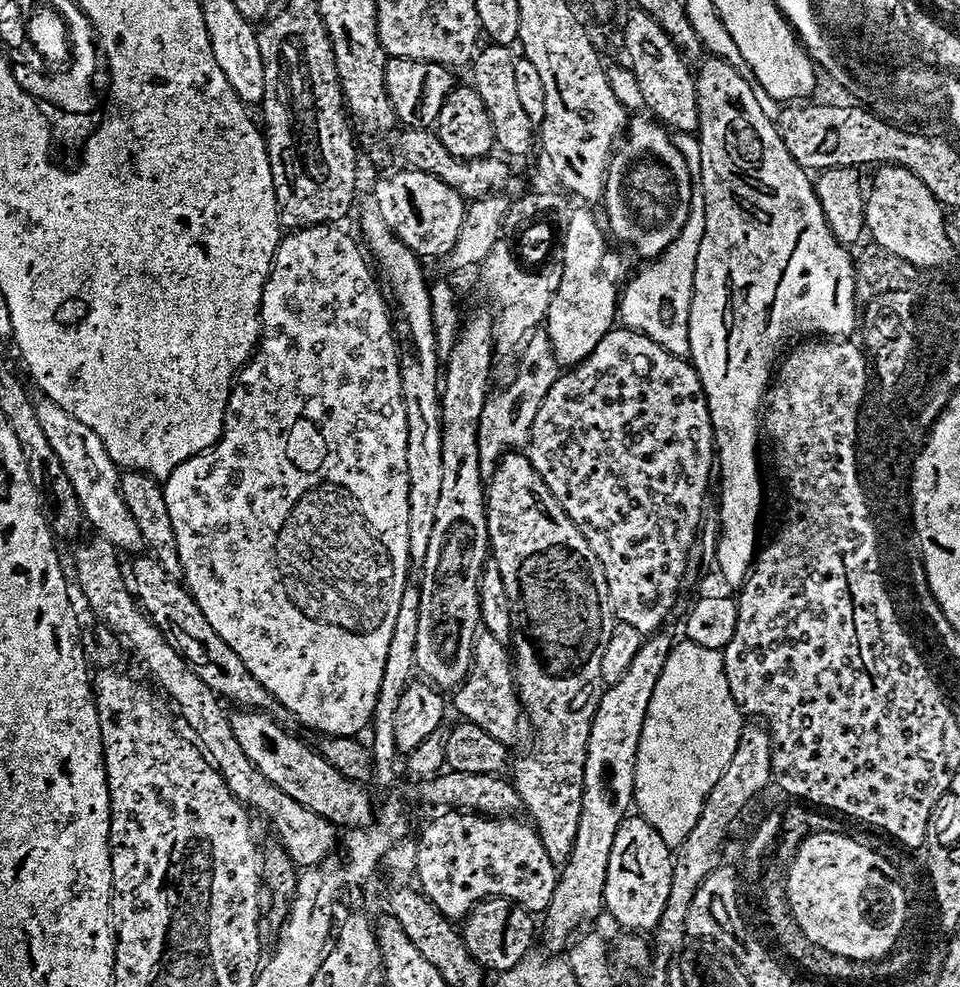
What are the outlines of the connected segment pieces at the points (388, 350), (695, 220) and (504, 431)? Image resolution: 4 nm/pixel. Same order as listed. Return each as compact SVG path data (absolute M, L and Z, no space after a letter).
M332 222L310 224L306 228L289 231L281 239L280 245L276 248L276 256L272 259L272 273L264 284L260 299L260 338L248 363L240 369L232 385L232 393L228 396L228 405L224 415L224 433L207 452L200 452L197 456L186 458L162 484L166 498L166 510L170 510L170 526L174 526L174 538L178 542L178 558L182 562L184 570L182 578L188 591L198 602L202 614L206 614L206 622L210 622L210 626L214 626L214 630L218 630L222 642L226 642L226 646L230 646L230 650L234 650L234 654L238 654L238 658L242 658L246 670L250 670L250 674L254 674L254 678L258 678L258 682L262 682L262 686L266 686L266 690L280 703L281 709L285 713L293 712L298 719L312 728L317 728L317 733L328 736L356 736L363 728L365 731L371 725L379 687L386 681L384 671L388 668L388 651L391 650L392 642L394 642L395 619L398 616L399 602L402 600L403 588L410 580L410 576L408 576L408 568L410 569L408 559L410 502L408 501L408 479L406 478L406 430L408 427L406 426L406 406L400 385L400 352L398 347L396 348L395 338L392 337L392 320L388 317L388 304L384 301L385 293L362 251L361 245L357 244L352 241L350 233L343 232L340 226Z
M693 210L670 247L655 257L618 296L618 320L623 327L640 332L674 355L684 358L688 351L688 315L692 305L692 279L698 246L704 233L703 211Z
M544 330L529 333L516 362L516 374L512 380L489 395L489 401L484 404L482 414L479 415L479 450L481 457L485 459L497 459L507 448L522 448L527 445L538 407L562 374L562 366L549 342L547 331Z

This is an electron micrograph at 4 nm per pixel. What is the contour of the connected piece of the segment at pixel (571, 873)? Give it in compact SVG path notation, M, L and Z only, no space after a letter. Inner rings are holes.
M661 630L649 635L641 643L638 654L634 654L630 666L626 666L626 674L622 674L618 682L607 685L600 695L586 746L584 793L580 799L582 818L578 818L578 831L570 858L559 869L556 889L546 909L548 936L556 944L562 943L579 924L588 924L599 912L605 911L606 866L610 866L614 834L618 834L620 823L634 804L636 755L646 710L650 706L654 686L658 686L662 666L666 666L668 653L674 647L674 640L666 633Z

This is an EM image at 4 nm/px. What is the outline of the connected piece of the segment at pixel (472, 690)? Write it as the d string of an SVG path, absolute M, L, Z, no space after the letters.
M487 630L477 635L471 670L460 687L455 689L453 696L454 706L465 721L486 730L491 737L502 741L504 745L511 745L520 714L522 718L522 703L515 687L511 653Z

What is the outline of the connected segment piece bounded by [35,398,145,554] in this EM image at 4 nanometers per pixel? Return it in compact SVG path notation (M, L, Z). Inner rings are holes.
M47 398L35 401L38 422L42 422L42 430L46 430L46 438L50 438L50 446L54 446L54 454L58 454L58 462L62 462L62 470L70 478L74 486L74 494L84 511L84 519L89 525L97 528L99 535L110 541L118 550L124 548L136 554L145 547L144 538L134 520L122 494L120 493L121 469L110 458L102 438L86 426L86 422L78 422L62 405L55 404Z

